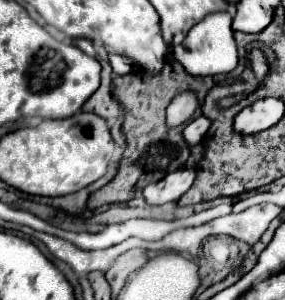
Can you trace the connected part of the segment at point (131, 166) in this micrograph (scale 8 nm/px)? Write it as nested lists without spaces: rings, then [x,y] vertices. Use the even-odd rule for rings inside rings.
[[[169,59],[169,61],[165,61],[163,69],[155,75],[137,67],[139,71],[133,71],[127,75],[117,75],[113,79],[111,95],[115,101],[119,101],[125,107],[125,119],[123,119],[121,131],[127,139],[127,149],[123,153],[119,171],[113,177],[113,181],[107,183],[105,187],[101,187],[99,191],[91,193],[91,197],[87,201],[89,209],[97,209],[97,207],[109,205],[109,203],[127,203],[135,197],[137,189],[143,189],[147,183],[155,183],[155,181],[163,179],[165,175],[169,175],[171,171],[185,167],[185,163],[191,155],[191,149],[181,135],[185,125],[169,129],[165,125],[165,109],[175,95],[195,87],[195,77],[189,75],[183,69],[183,65],[177,63],[175,59]]]

